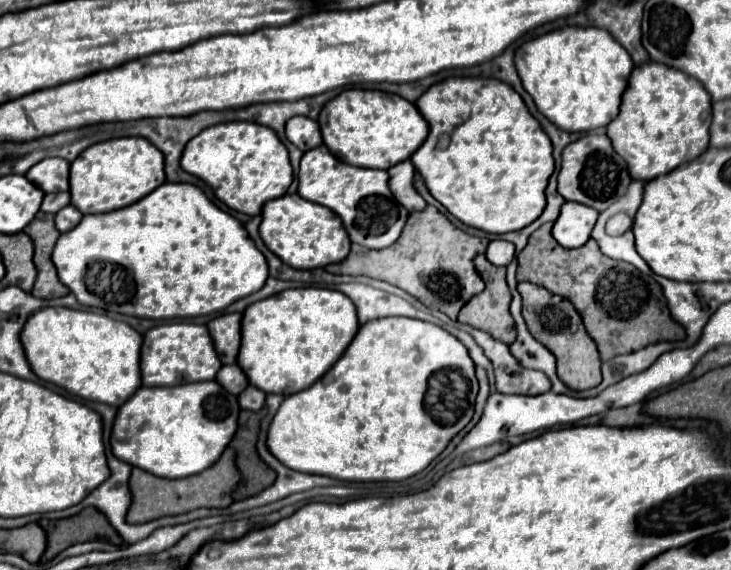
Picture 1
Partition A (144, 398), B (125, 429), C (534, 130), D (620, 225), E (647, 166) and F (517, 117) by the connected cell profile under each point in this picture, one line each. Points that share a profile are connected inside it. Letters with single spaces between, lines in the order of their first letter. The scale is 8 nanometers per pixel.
A B
C F
D
E

